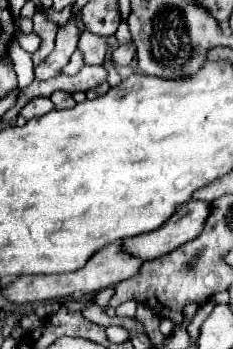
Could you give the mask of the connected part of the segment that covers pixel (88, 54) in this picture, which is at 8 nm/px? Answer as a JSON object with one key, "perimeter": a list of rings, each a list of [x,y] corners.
{"perimeter":[[[83,31],[79,39],[79,51],[85,57],[87,65],[101,65],[107,57],[107,51],[117,49],[119,41],[115,37],[87,37],[87,31]]]}

